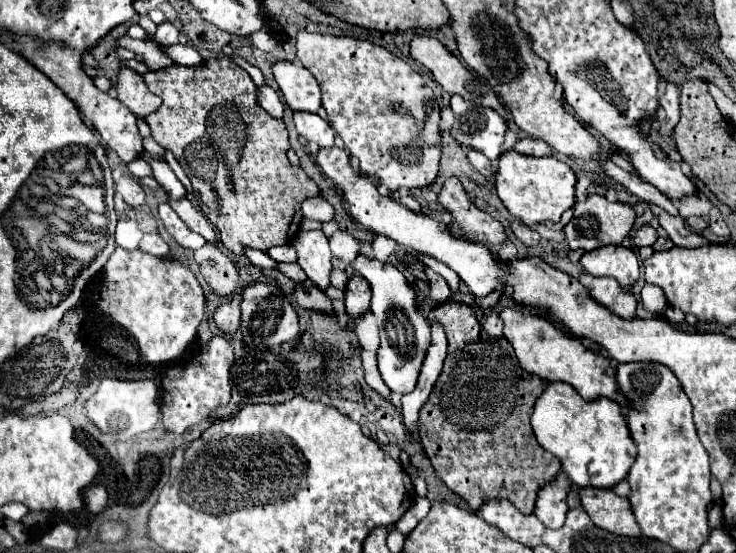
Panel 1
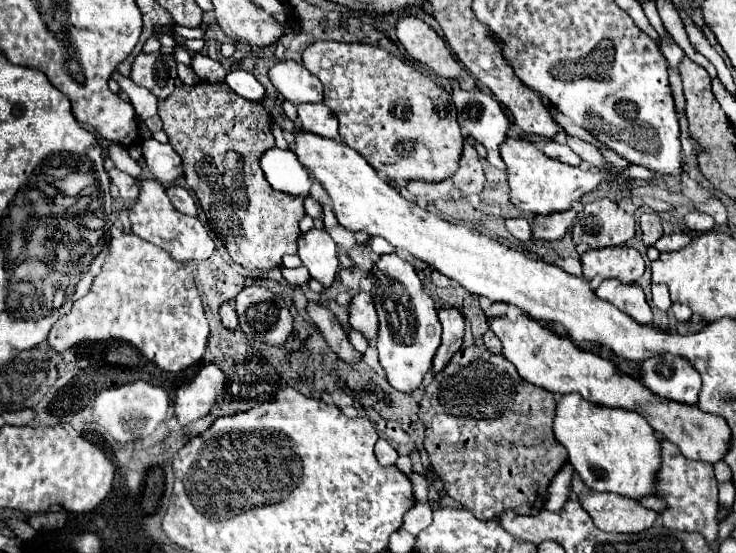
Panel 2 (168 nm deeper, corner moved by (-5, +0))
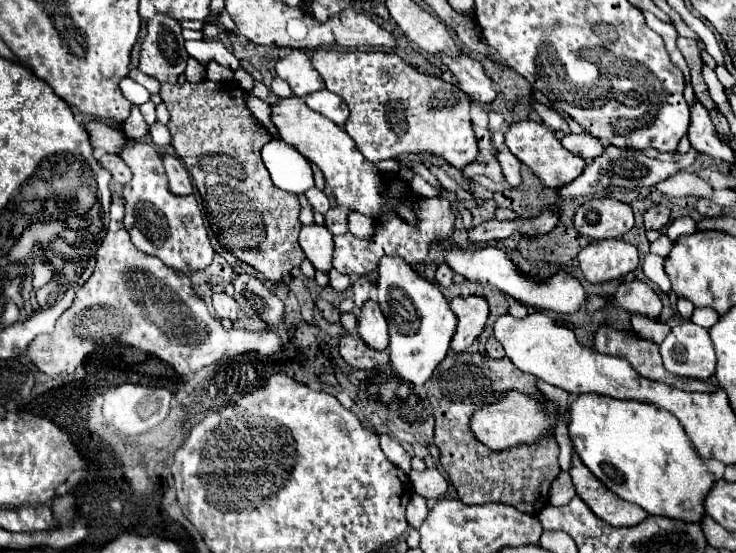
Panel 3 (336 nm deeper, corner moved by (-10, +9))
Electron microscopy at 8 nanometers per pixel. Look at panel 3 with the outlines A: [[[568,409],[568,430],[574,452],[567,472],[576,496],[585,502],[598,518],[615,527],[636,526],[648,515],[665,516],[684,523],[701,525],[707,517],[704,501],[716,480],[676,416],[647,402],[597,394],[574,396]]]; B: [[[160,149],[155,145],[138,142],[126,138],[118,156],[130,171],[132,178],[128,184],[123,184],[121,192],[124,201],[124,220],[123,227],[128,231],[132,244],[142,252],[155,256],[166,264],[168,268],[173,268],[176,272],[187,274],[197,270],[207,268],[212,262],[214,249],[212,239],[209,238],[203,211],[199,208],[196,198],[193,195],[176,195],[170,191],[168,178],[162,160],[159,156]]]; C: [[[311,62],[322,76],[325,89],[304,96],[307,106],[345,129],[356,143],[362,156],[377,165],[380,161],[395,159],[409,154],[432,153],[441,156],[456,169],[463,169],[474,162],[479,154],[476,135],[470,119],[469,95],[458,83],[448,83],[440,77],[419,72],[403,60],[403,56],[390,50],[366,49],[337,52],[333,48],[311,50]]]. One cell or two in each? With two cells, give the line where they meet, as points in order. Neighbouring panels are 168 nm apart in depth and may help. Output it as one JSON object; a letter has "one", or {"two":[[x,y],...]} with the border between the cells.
{"A":{"two":[[575,450],[583,464],[601,483],[617,496],[625,501],[636,503],[649,514]]},"B":"one","C":{"two":[[325,89],[339,95],[347,105],[348,117],[344,127]]}}

